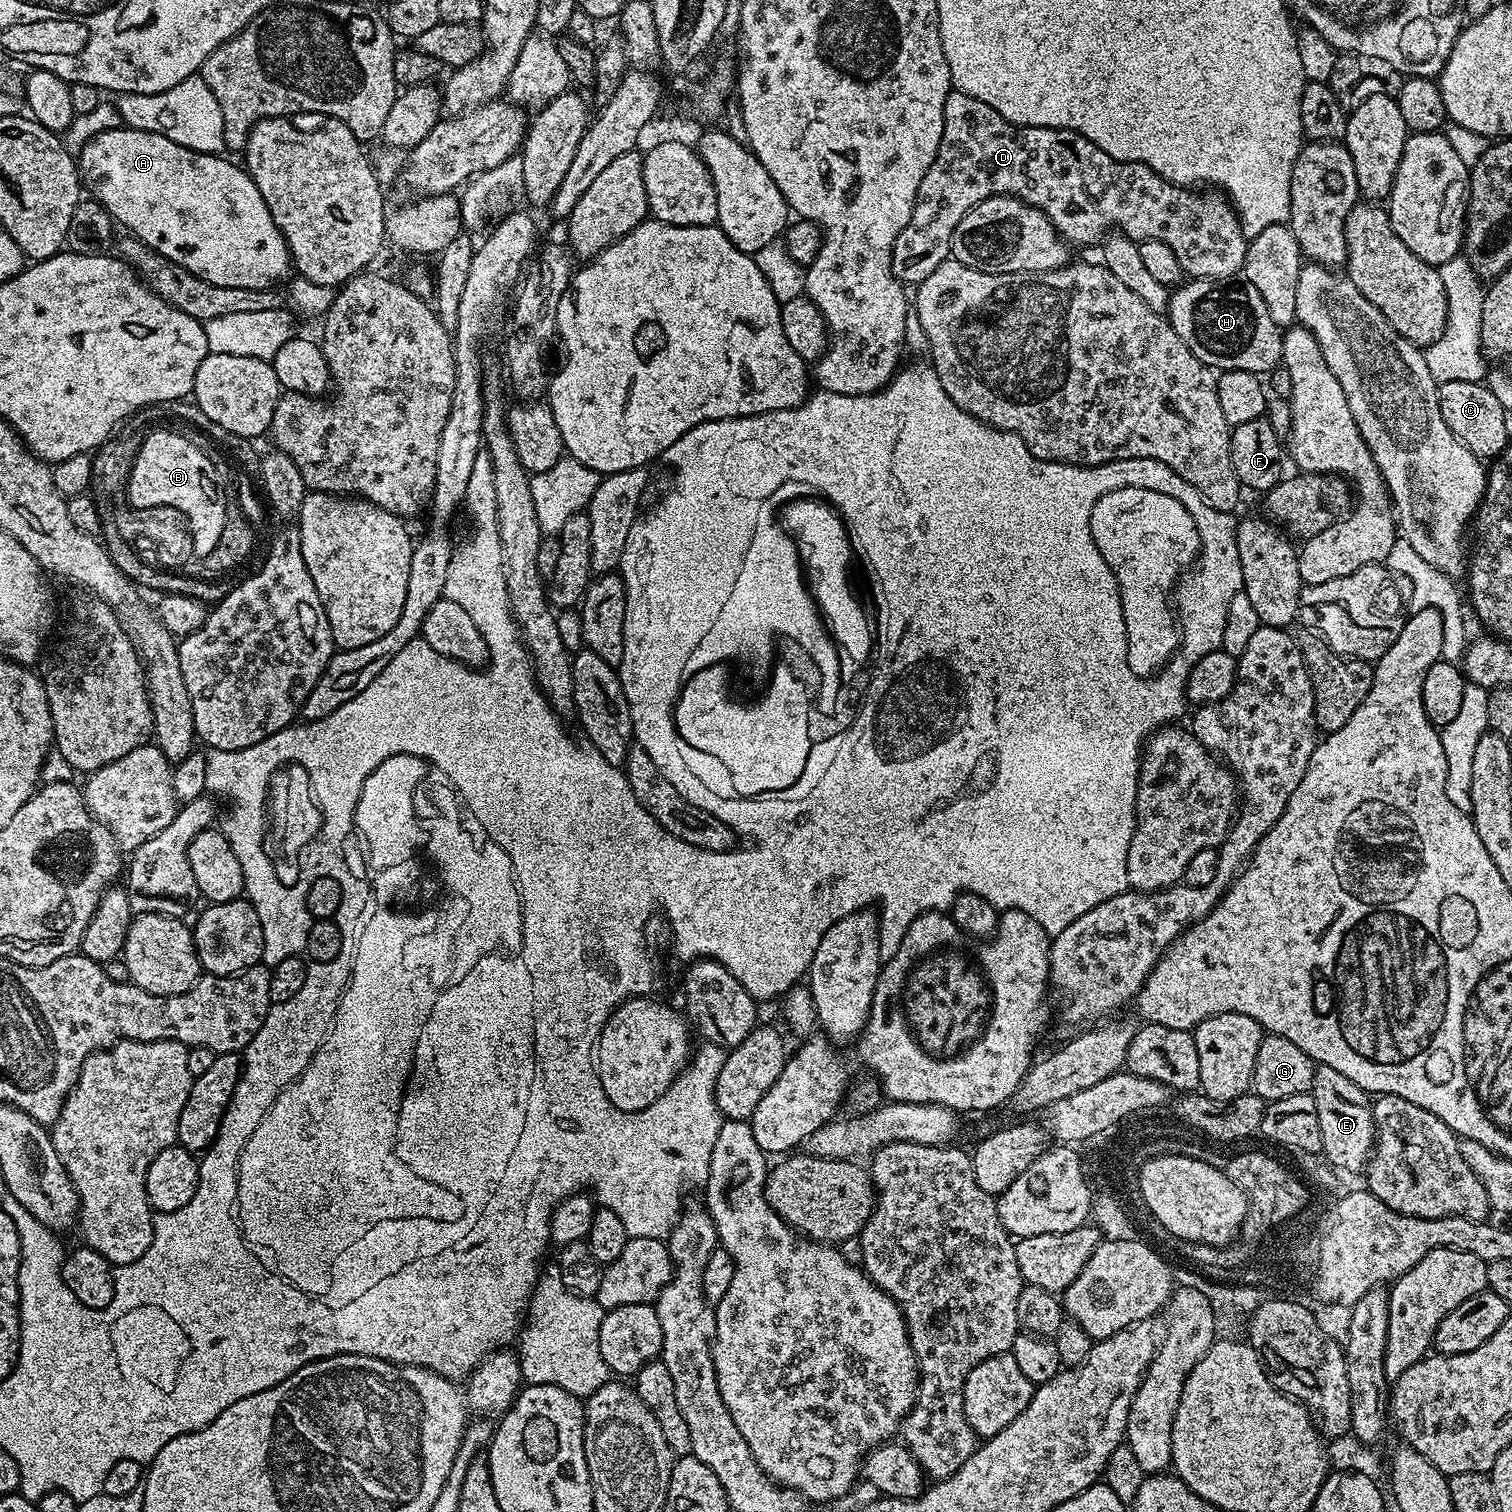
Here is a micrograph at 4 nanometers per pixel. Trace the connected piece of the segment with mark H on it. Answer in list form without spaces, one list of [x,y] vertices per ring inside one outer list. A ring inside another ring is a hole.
[[[1189,279],[1171,293],[1166,319],[1205,368],[1267,374],[1284,359],[1282,329],[1270,318],[1262,294],[1246,282]],[[1240,283],[1240,284],[1236,284]]]

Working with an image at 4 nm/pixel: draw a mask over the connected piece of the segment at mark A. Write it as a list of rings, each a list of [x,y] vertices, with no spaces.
[[[121,126],[90,138],[90,142],[86,142],[86,146],[80,151],[78,167],[83,187],[87,191],[88,188],[92,191],[91,199],[102,205],[117,225],[125,224],[129,228],[127,231],[133,237],[139,239],[146,247],[152,248],[157,254],[164,256],[170,263],[185,268],[190,274],[196,275],[205,282],[214,283],[216,286],[241,287],[247,290],[275,289],[277,286],[283,285],[293,271],[292,258],[288,255],[288,244],[284,241],[284,235],[278,230],[262,194],[258,194],[258,186],[254,186],[251,176],[239,163],[237,163],[238,165],[231,164],[230,161],[223,160],[224,158],[220,154],[195,152],[186,146],[178,146],[178,142],[170,142],[170,138],[166,138],[162,134]]]

